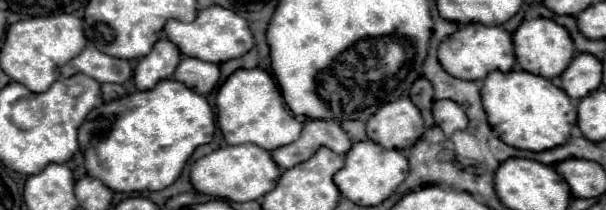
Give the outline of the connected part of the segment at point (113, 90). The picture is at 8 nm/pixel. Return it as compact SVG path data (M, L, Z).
M102 84L102 98L104 98L104 102L116 100L116 98L120 98L124 94L126 94L126 90L120 84Z

